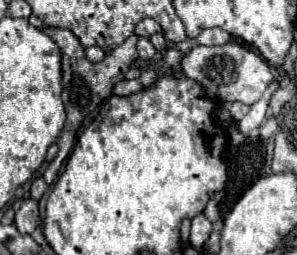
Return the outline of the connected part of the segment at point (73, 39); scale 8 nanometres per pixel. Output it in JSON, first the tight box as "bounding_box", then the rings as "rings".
{"bounding_box":[43,26,139,184],"rings":[[[43,26],[43,32],[45,32],[49,38],[53,38],[53,40],[57,42],[57,46],[61,48],[61,52],[63,52],[63,60],[61,60],[61,66],[63,66],[63,104],[65,104],[65,112],[67,112],[67,122],[65,122],[63,134],[61,134],[61,138],[59,138],[59,142],[57,142],[57,144],[59,144],[59,154],[57,154],[55,160],[49,162],[49,166],[47,166],[45,174],[43,174],[45,182],[51,184],[51,182],[57,178],[61,164],[63,164],[63,162],[67,160],[67,156],[71,154],[71,150],[73,150],[73,146],[75,146],[77,132],[79,132],[83,120],[85,120],[89,114],[93,114],[105,98],[111,96],[113,86],[115,86],[119,80],[125,78],[125,72],[129,70],[129,64],[137,58],[137,48],[135,48],[135,46],[137,46],[139,36],[137,36],[137,34],[131,34],[121,46],[117,46],[113,52],[109,52],[101,62],[93,64],[93,62],[89,62],[89,60],[85,58],[85,48],[81,46],[79,38],[77,38],[71,30],[67,30],[67,28]]]}

